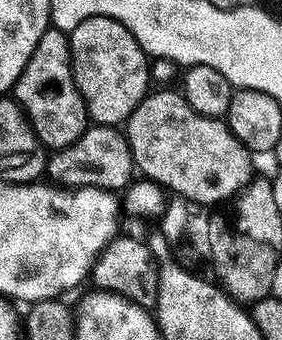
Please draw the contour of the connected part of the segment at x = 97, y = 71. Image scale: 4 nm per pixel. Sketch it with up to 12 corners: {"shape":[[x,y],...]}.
{"shape":[[118,20],[68,34],[74,84],[97,126],[127,123],[149,55]]}

